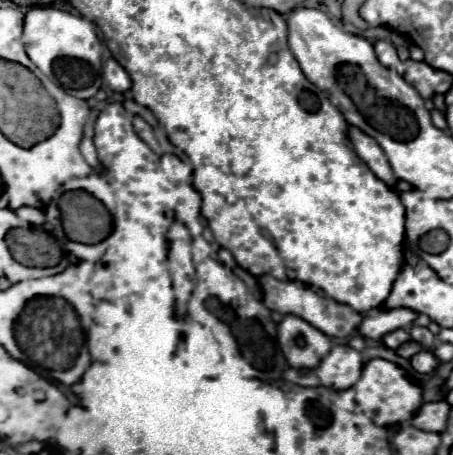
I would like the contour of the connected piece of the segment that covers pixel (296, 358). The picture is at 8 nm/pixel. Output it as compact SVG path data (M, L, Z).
M284 315L284 319L280 321L278 343L280 343L280 349L286 355L288 363L296 369L316 369L318 361L324 359L324 355L328 355L328 351L332 349L332 339L328 335L324 335L322 331L318 331L316 327L312 327L310 323L306 323L304 319L300 319L296 315Z

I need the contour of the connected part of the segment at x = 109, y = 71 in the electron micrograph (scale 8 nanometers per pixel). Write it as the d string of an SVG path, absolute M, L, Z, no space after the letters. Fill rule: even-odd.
M108 59L104 63L104 81L116 93L124 93L132 87L130 75L124 71L124 67L120 67L120 63L116 63L116 59Z

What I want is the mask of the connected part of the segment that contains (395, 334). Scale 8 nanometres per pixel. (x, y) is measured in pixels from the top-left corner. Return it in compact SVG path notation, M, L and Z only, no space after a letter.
M396 329L396 331L392 331L392 333L388 333L388 335L382 337L384 345L390 347L390 349L396 349L398 345L402 345L402 343L408 341L408 339L410 339L410 335L408 335L408 331L404 331L404 329Z

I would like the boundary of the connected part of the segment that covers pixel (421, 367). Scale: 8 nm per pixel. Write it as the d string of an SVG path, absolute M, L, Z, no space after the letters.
M420 351L420 353L416 353L412 359L410 359L410 365L414 367L414 371L418 371L418 373L430 373L430 371L434 371L434 367L436 367L436 357L430 353L430 351Z

